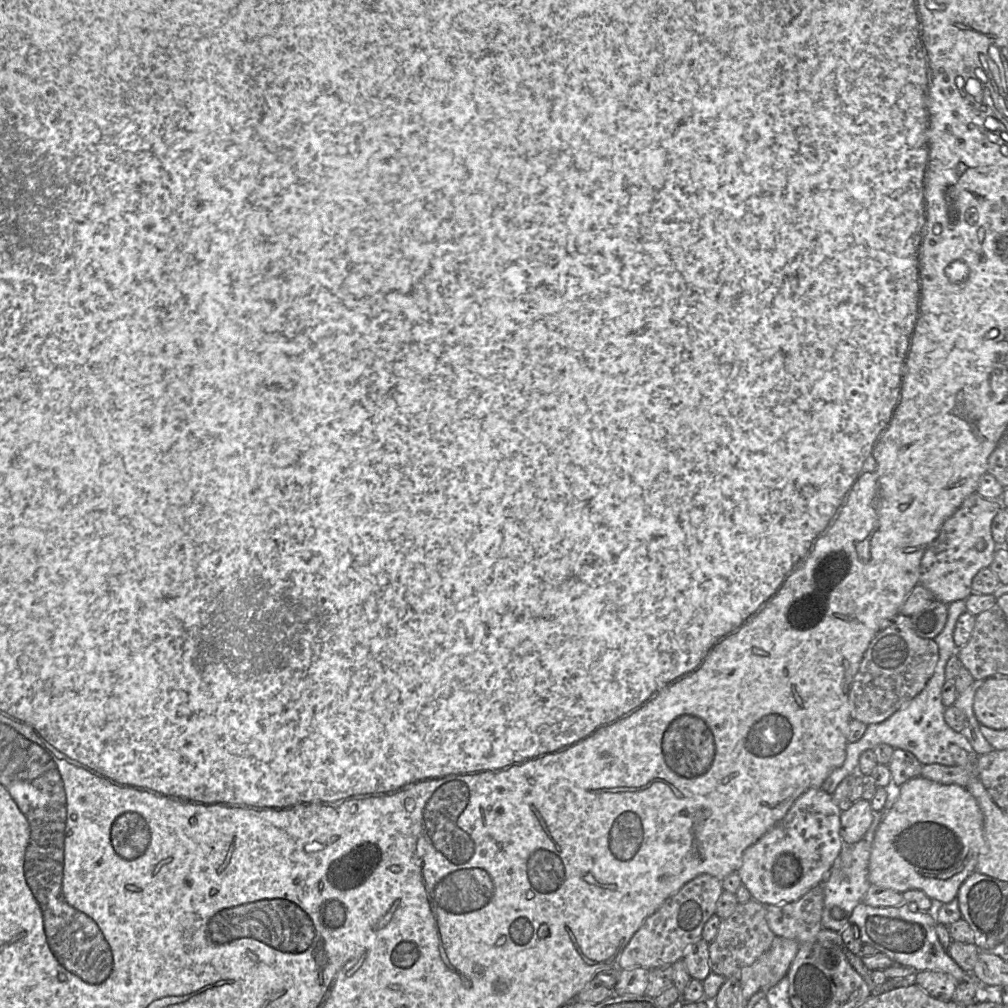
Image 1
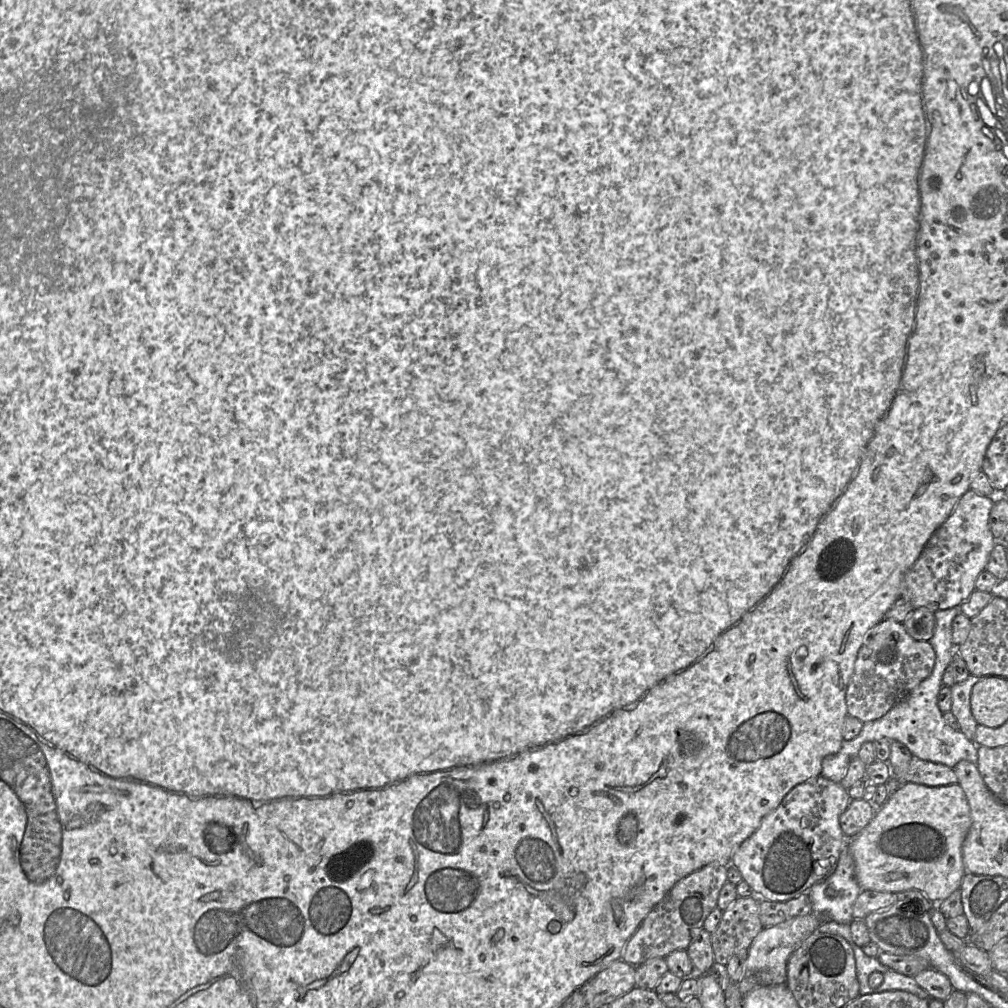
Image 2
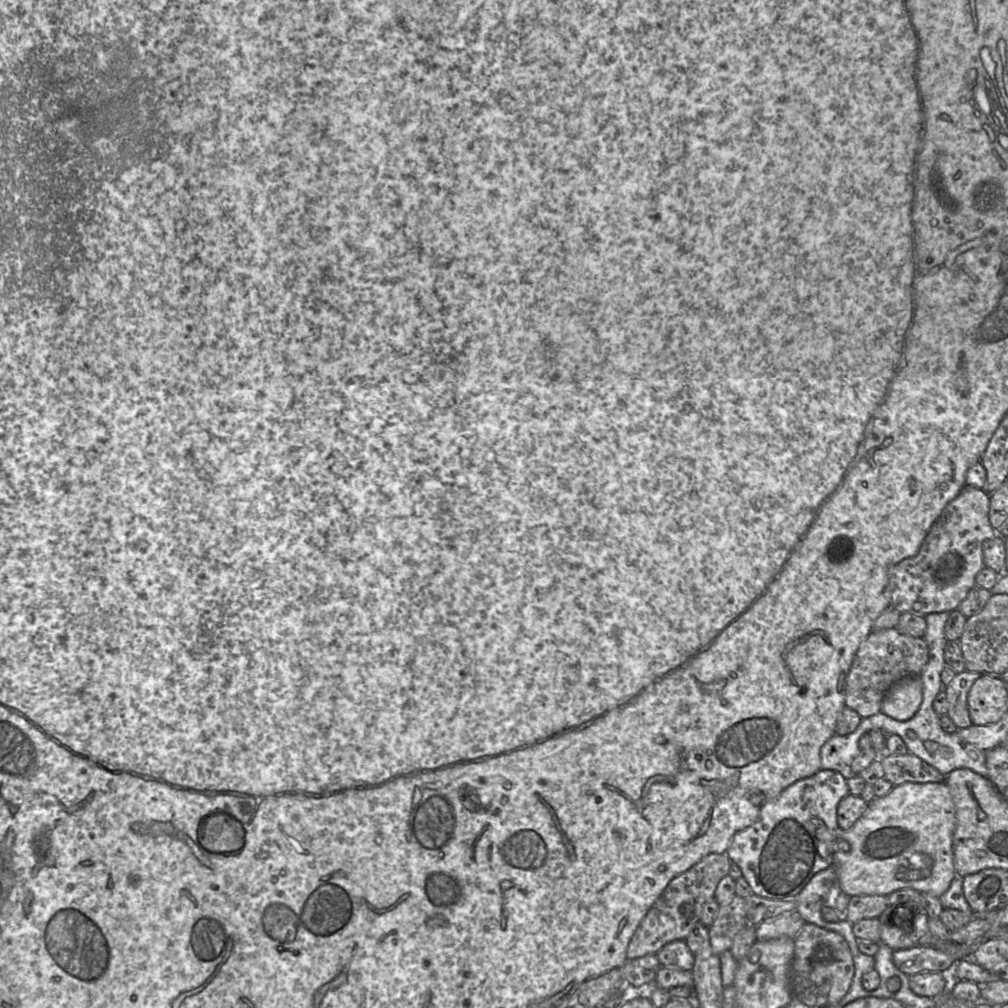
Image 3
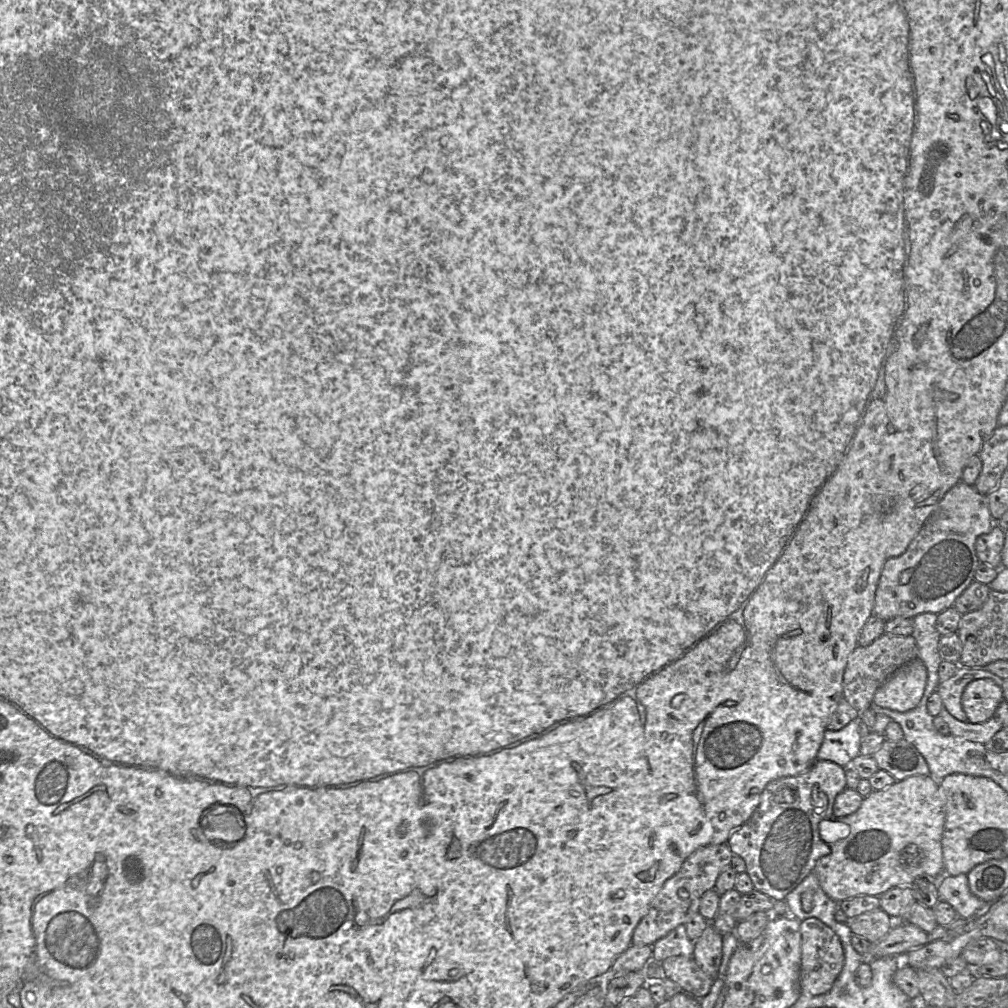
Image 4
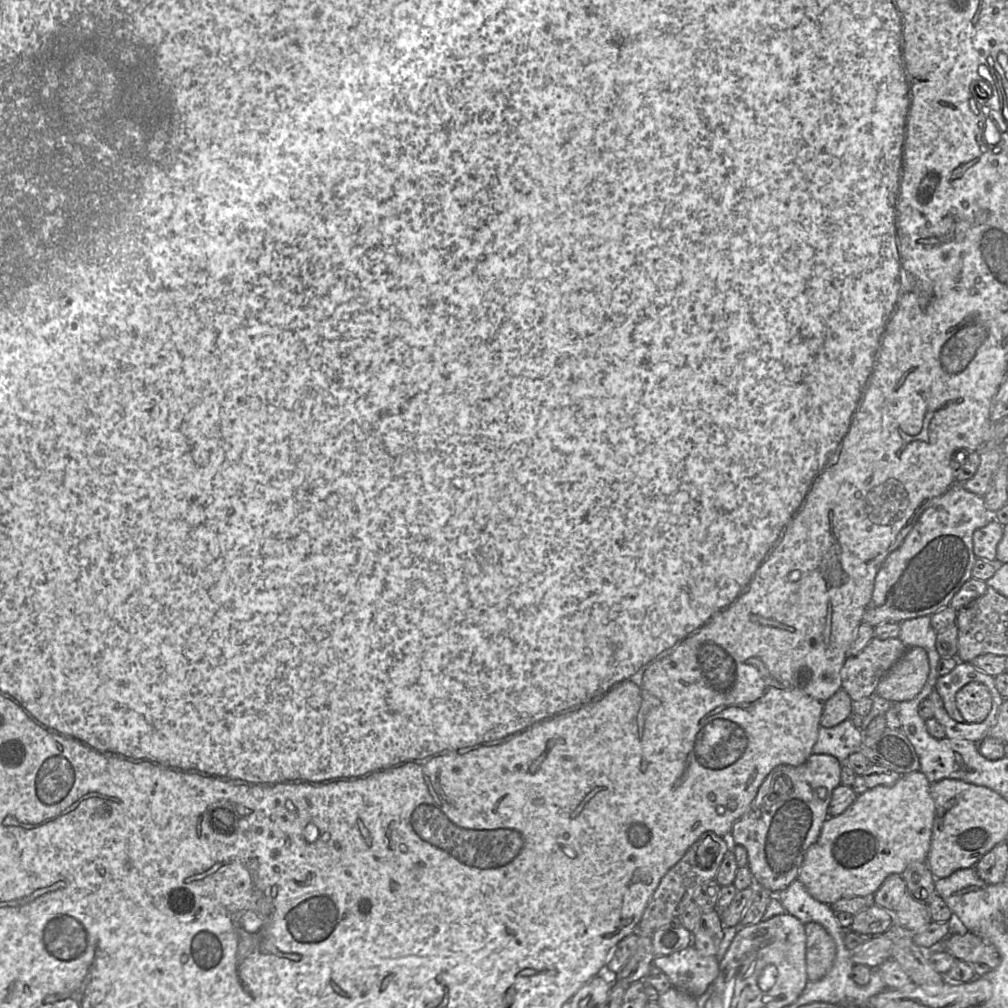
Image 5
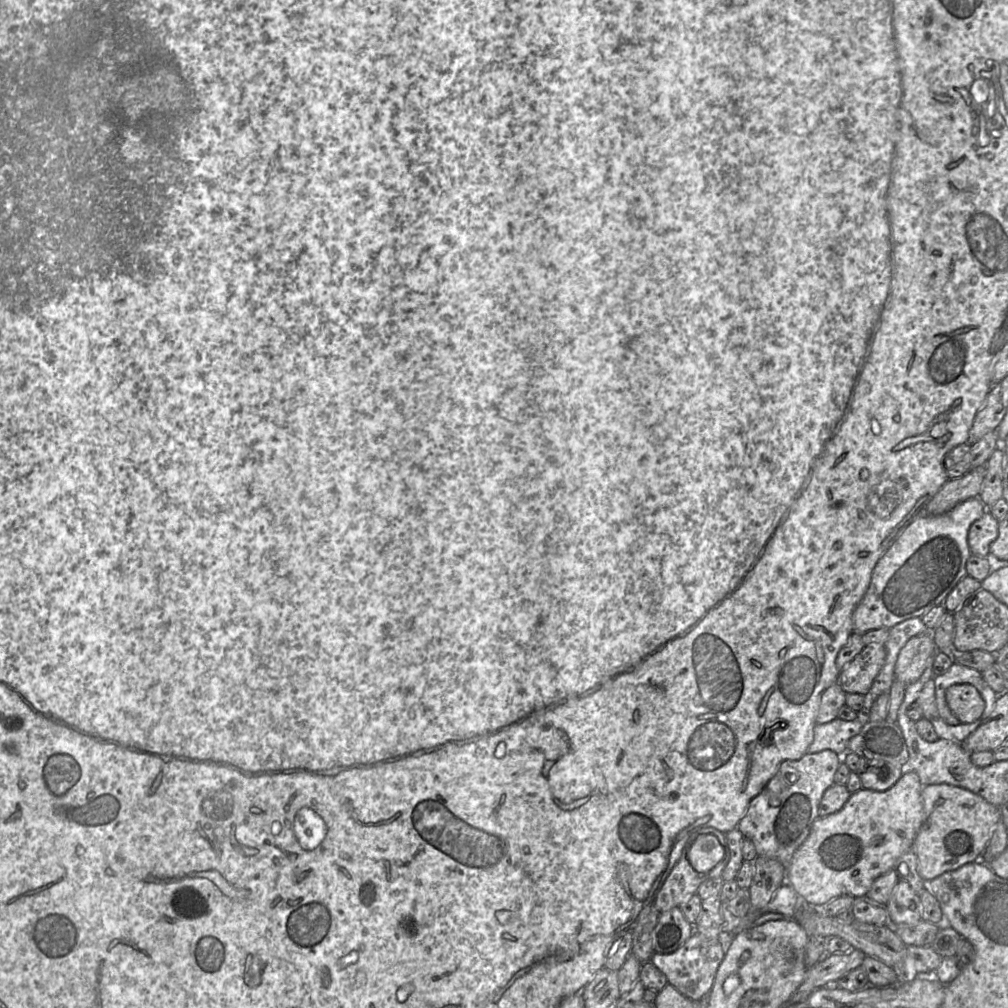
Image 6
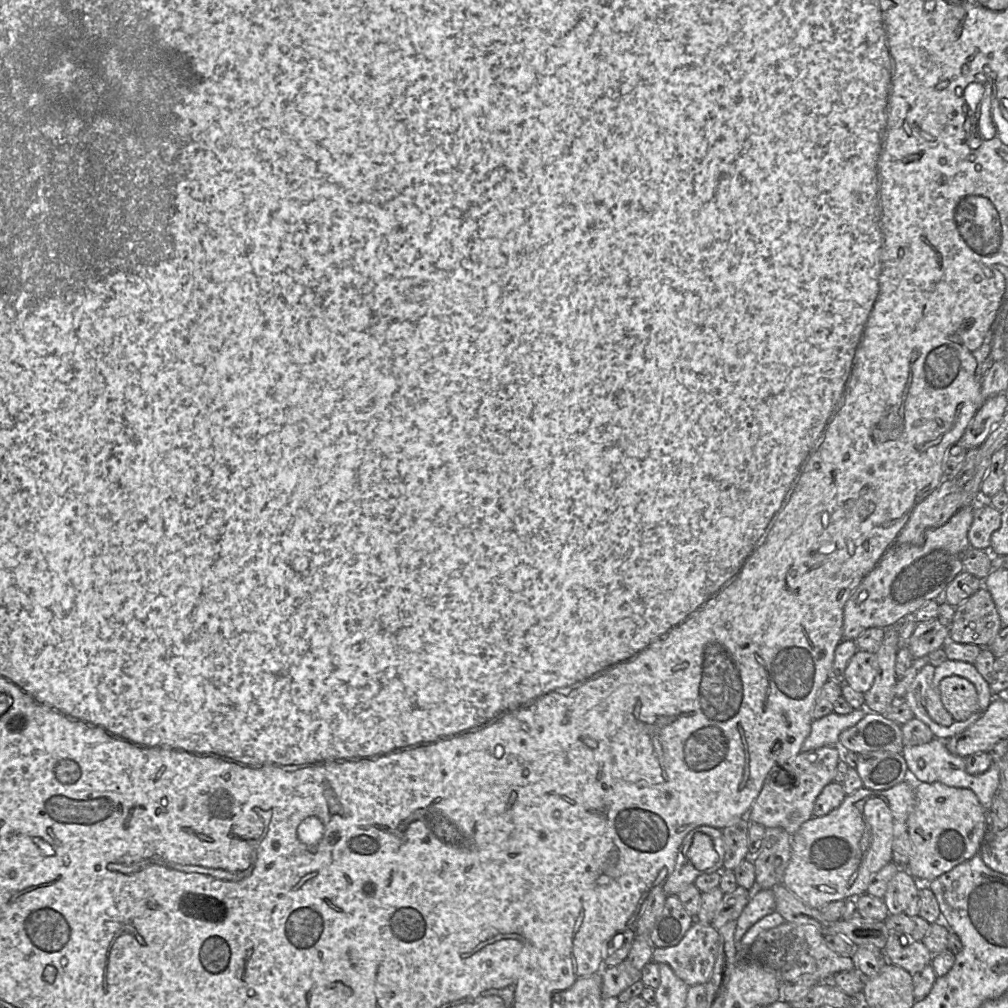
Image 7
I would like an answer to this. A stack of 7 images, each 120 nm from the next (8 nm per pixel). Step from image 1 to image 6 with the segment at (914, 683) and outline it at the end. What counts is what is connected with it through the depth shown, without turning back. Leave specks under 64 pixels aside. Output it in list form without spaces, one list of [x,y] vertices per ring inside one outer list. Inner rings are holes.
[[[869,644],[850,661],[839,675],[839,683],[846,693],[865,695],[882,669],[886,658],[884,644]]]

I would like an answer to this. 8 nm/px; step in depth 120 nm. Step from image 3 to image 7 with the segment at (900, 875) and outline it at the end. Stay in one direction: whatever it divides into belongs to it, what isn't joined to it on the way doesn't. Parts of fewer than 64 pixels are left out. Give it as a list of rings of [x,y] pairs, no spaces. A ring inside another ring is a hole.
[[[906,781],[887,790],[871,790],[863,786],[854,793],[846,795],[839,807],[825,816],[813,816],[791,836],[791,858],[782,883],[813,908],[822,908],[833,901],[856,899],[867,892],[869,883],[876,873],[892,861],[895,824],[906,823],[914,805],[915,792]]]

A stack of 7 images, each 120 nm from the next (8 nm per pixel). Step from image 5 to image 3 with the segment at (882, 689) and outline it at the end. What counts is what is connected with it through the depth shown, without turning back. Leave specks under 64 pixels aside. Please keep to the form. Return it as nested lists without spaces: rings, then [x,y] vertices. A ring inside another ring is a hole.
[[[920,675],[902,679],[887,692],[881,712],[898,721],[909,720],[918,711],[922,697]]]

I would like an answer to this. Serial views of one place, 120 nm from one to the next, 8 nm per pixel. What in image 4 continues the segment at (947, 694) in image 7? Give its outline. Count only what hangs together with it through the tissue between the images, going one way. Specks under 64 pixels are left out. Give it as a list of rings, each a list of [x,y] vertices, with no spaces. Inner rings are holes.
[[[978,679],[969,683],[961,696],[961,704],[968,722],[981,724],[988,721],[1000,703],[1003,691],[991,679]]]

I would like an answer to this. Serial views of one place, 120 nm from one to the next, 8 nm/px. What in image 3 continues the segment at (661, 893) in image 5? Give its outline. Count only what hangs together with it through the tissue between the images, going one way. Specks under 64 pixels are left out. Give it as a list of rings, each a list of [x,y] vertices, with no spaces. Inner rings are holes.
[[[727,852],[711,853],[673,878],[637,927],[628,945],[627,959],[656,954],[668,943],[685,940],[700,921],[704,905],[715,899],[717,885],[729,874],[731,863]]]

